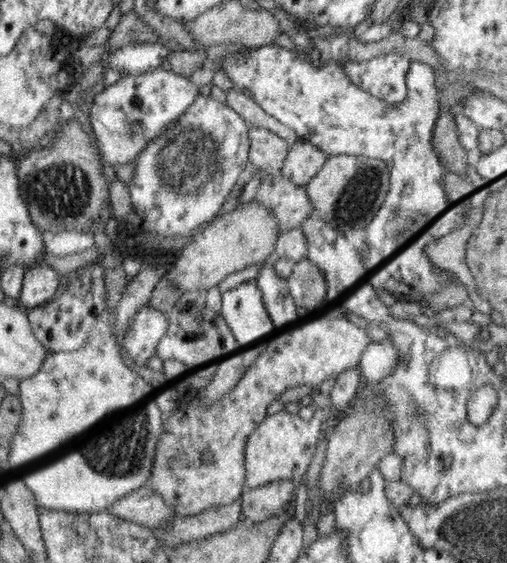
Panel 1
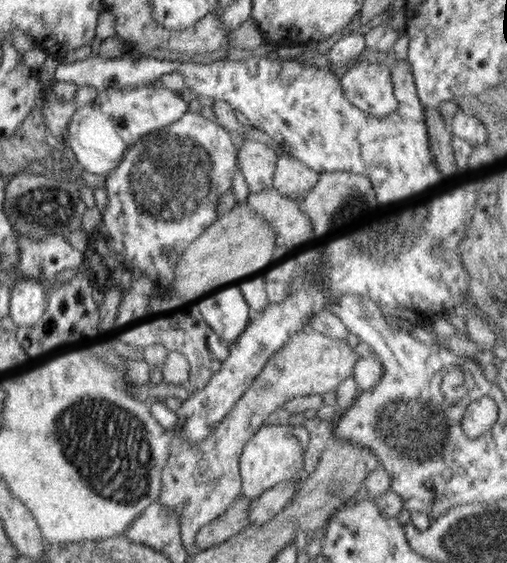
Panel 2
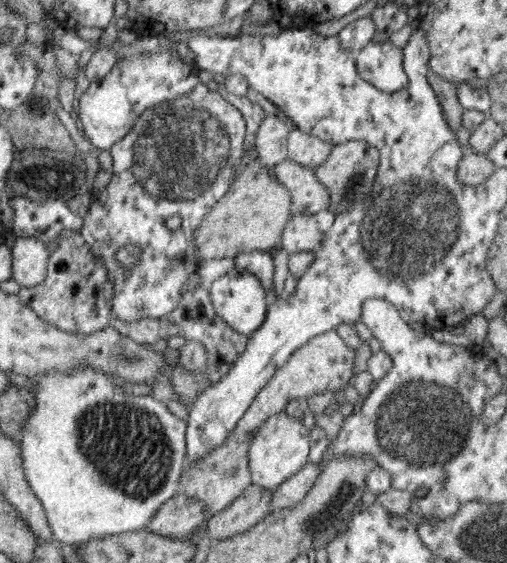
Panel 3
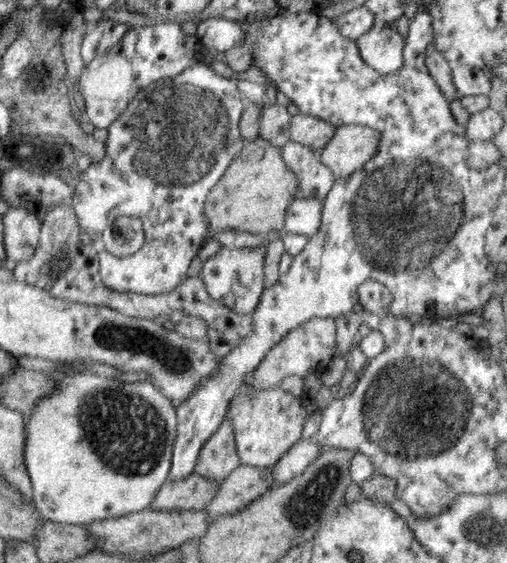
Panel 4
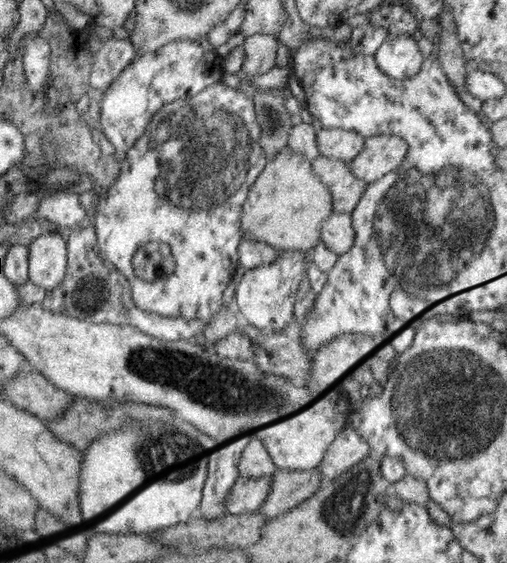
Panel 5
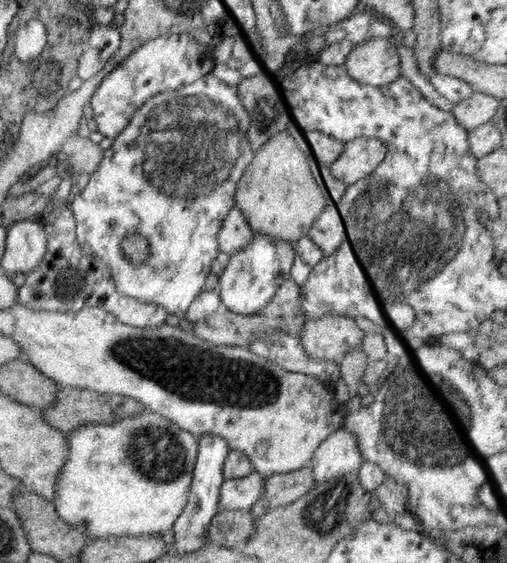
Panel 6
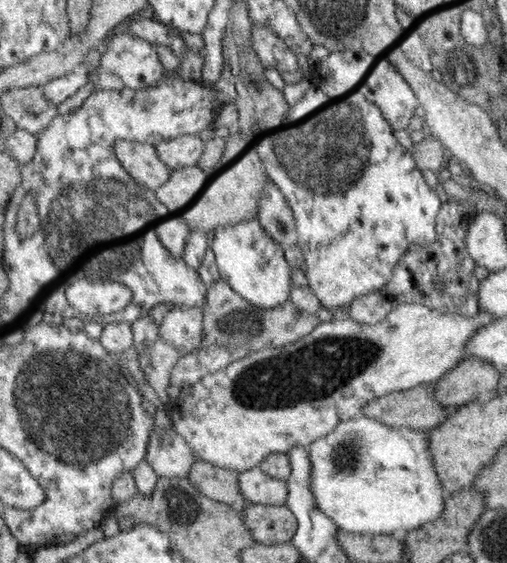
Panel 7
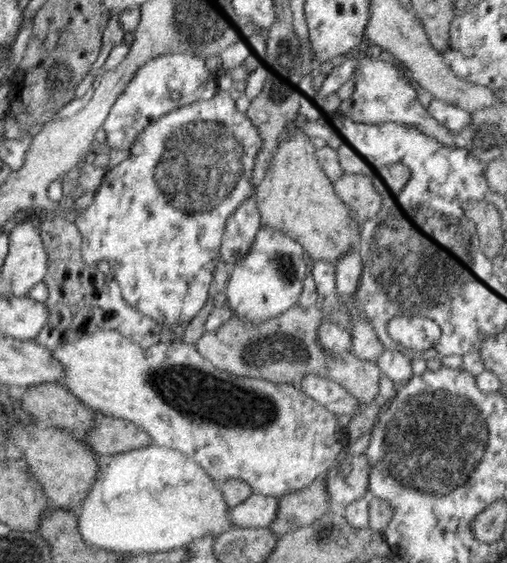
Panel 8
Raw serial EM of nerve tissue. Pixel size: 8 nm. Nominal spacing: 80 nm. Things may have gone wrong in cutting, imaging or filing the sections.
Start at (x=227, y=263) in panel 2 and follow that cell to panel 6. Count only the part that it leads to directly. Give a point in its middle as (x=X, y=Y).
(x=277, y=195)

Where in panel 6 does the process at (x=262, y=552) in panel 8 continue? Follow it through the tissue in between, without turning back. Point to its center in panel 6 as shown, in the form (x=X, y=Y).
(x=231, y=528)

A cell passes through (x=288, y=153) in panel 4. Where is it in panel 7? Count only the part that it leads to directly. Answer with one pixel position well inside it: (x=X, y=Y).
(x=174, y=196)

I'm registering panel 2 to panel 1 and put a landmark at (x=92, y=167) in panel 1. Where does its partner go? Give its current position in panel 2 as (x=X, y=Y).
(x=77, y=185)

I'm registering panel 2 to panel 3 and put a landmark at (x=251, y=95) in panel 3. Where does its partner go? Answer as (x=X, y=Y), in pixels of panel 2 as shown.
(x=240, y=119)

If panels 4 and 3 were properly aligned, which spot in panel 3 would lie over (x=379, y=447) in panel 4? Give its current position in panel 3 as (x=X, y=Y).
(x=388, y=461)

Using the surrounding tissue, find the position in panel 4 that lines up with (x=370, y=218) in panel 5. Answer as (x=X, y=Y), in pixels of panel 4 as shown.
(x=343, y=205)

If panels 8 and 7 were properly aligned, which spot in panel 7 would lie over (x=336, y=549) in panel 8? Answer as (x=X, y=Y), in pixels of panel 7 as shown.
(x=170, y=517)

